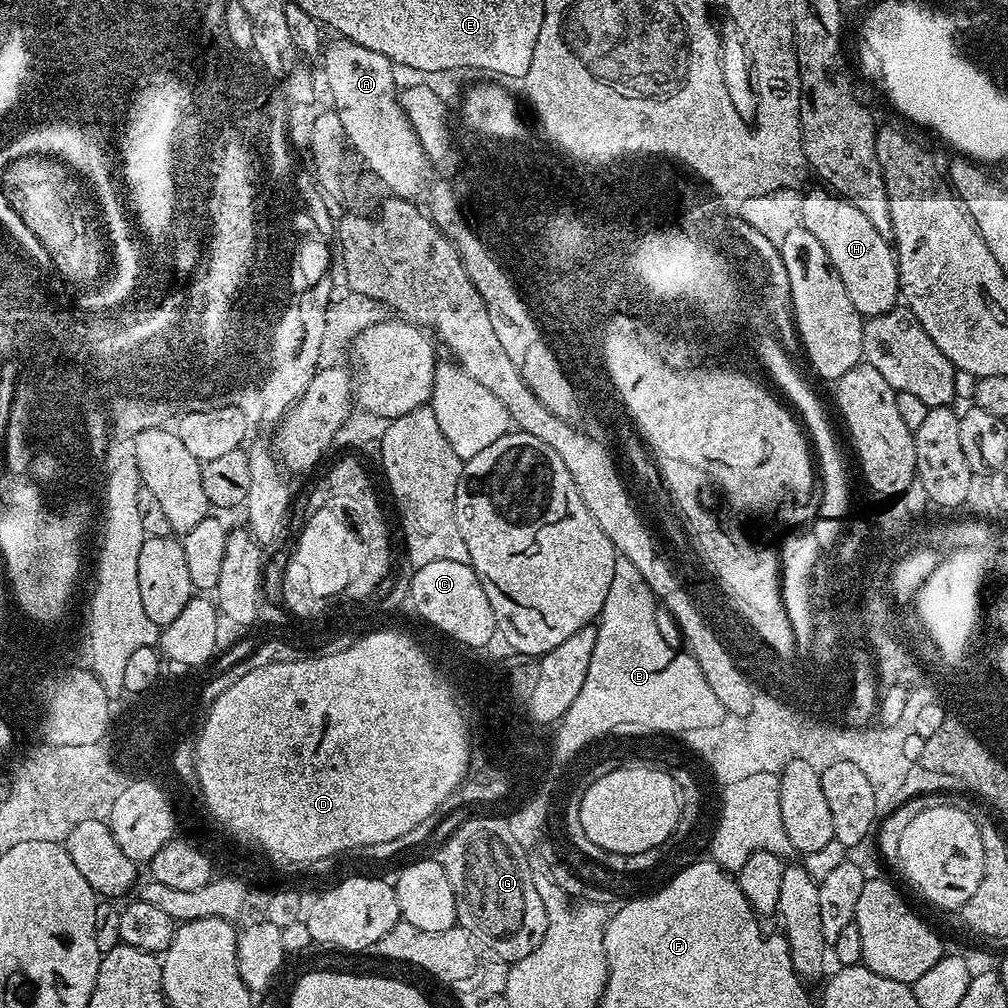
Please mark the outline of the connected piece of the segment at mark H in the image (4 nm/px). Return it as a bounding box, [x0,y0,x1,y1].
[799,188,901,317]

